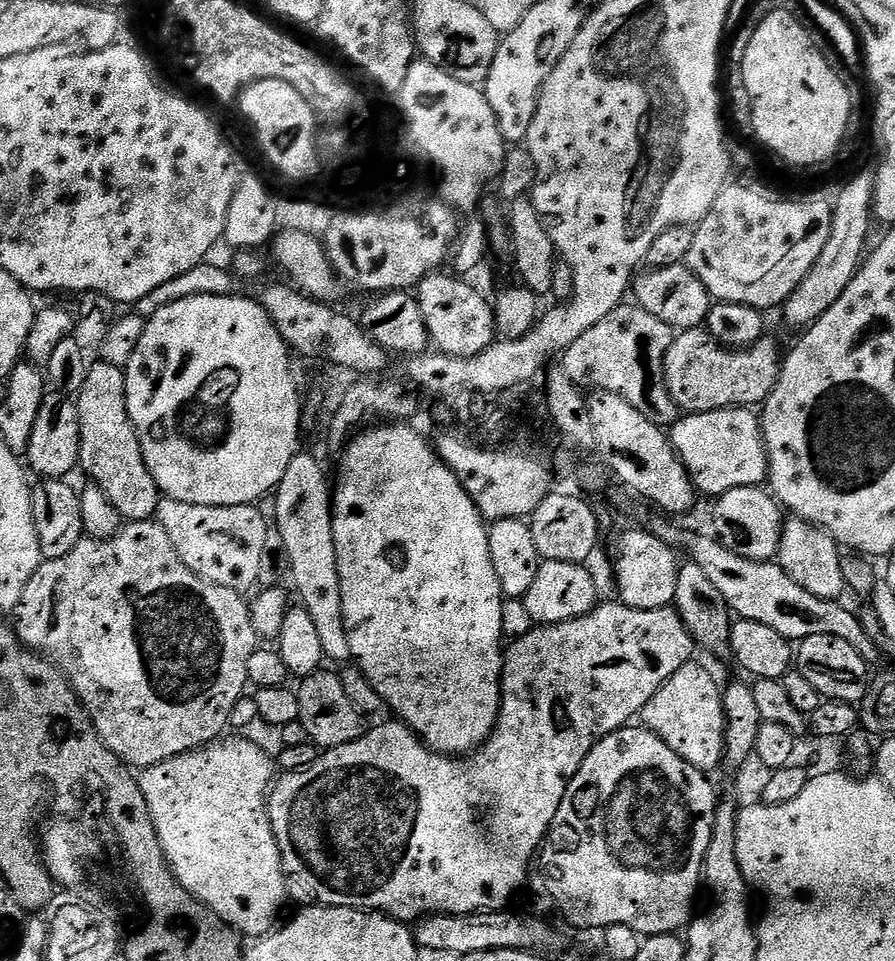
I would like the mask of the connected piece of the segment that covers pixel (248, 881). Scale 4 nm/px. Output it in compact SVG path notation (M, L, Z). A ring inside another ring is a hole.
M230 736L213 740L203 748L183 752L181 756L155 764L153 768L143 769L138 779L164 857L168 859L176 881L194 899L211 908L214 914L222 917L237 932L248 938L259 938L273 931L280 903L285 903L286 900L280 851L266 803L266 797L274 783L274 760L254 741Z

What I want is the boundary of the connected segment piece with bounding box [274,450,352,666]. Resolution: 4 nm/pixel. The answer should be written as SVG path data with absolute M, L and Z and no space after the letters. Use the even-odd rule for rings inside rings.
M307 450L297 452L274 493L274 532L280 535L292 584L300 595L299 603L314 621L325 661L333 660L336 666L344 666L352 660L352 651L342 618L342 582L338 582L338 558L332 533L332 493L330 476L324 473L323 466Z

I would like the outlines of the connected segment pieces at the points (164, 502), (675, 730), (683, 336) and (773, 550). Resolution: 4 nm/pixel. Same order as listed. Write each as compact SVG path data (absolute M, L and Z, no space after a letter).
M161 499L158 510L155 514L156 523L162 526L162 530L166 530L166 538L170 538L170 546L174 546L174 554L178 554L178 558L182 558L182 562L190 570L194 570L194 574L198 574L198 578L202 578L211 584L218 586L226 586L230 590L244 594L247 588L255 589L257 587L256 579L260 576L260 567L264 564L264 551L268 548L268 532L270 536L270 524L264 521L264 516L259 512L256 504L243 504L242 506L194 506L190 502L178 502L177 500Z
M697 662L683 664L669 680L662 685L646 702L646 706L641 710L638 720L643 727L647 728L662 742L674 750L684 761L690 762L696 769L703 772L711 772L719 763L723 761L724 754L724 698L721 685L716 685L716 680Z
M703 327L685 328L673 339L671 346L666 350L664 381L672 401L684 414L713 412L719 408L752 408L763 405L764 399L774 390L774 386L780 380L781 363L782 348L780 352L779 346L771 338L759 340L749 348L733 350L717 344Z
M763 487L735 488L719 497L716 504L716 529L714 535L734 554L751 560L772 560L780 551L782 508Z

